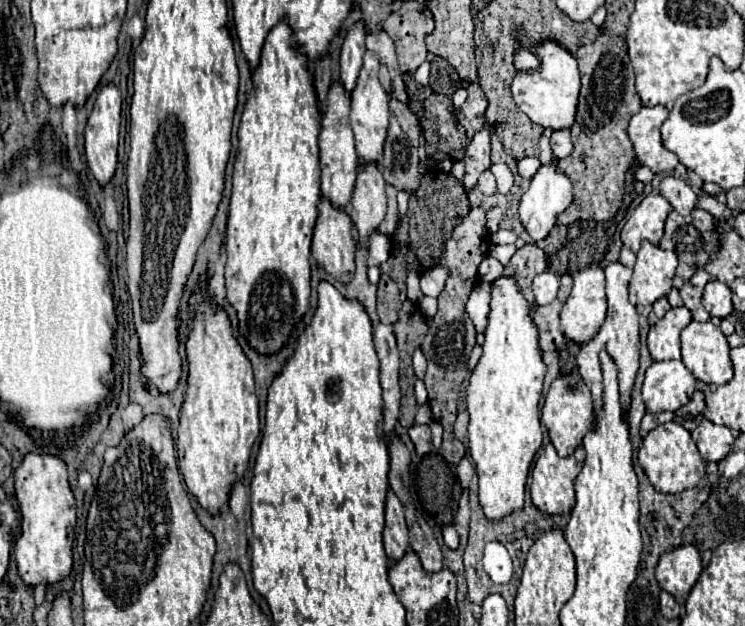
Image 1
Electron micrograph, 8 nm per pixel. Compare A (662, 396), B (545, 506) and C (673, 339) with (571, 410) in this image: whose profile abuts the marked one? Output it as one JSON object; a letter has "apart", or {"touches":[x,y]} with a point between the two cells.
{"A":"apart","B":{"touches":[557,451]},"C":"apart"}

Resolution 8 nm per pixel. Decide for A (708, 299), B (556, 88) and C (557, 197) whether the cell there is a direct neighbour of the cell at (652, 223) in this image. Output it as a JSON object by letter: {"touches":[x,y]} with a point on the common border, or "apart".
{"A":"apart","B":"apart","C":"apart"}

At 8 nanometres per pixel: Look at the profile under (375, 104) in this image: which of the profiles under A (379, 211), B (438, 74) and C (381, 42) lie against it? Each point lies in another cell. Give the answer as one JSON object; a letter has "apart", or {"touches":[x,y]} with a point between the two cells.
{"A":{"touches":[368,161]},"B":"apart","C":{"touches":[377,55]}}

